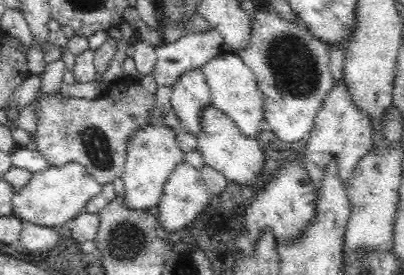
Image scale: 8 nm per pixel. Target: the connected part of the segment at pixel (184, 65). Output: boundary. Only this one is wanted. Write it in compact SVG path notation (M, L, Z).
M216 28L181 37L171 45L155 47L155 64L151 75L158 86L171 86L183 72L203 66L225 49L222 35Z

